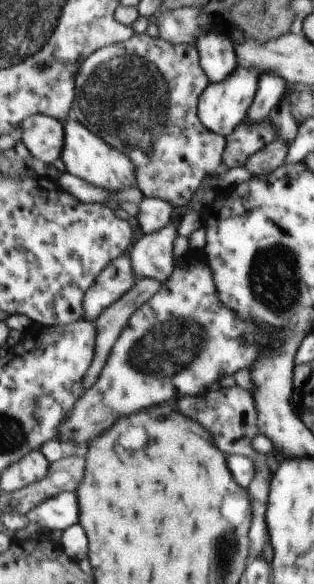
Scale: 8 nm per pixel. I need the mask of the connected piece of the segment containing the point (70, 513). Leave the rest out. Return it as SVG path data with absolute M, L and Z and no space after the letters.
M61 493L42 502L27 515L30 524L23 535L35 537L41 528L64 531L70 526L80 524L81 515L82 510L77 494Z

